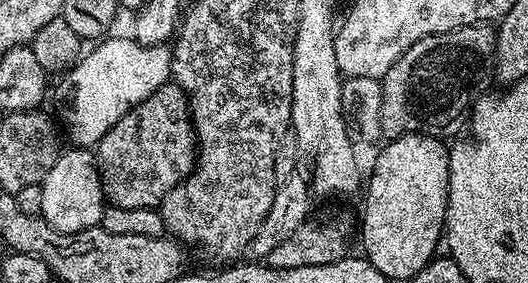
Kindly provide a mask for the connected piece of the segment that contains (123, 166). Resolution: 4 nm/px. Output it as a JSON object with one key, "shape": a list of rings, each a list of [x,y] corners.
{"shape":[[[167,83],[148,95],[140,104],[129,109],[113,127],[105,133],[96,146],[98,173],[102,176],[105,200],[116,207],[161,206],[162,201],[189,173],[196,164],[196,138],[190,115],[190,103],[185,89],[177,83]]]}

